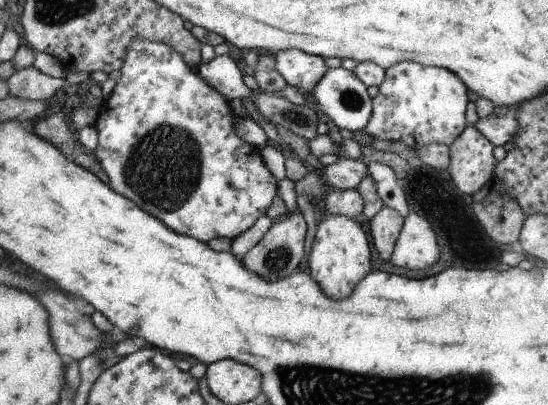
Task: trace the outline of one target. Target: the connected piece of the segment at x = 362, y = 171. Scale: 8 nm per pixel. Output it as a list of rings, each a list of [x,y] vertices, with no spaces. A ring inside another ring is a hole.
[[[339,157],[338,162],[322,168],[320,176],[328,188],[356,190],[364,176],[370,175],[366,163]]]

